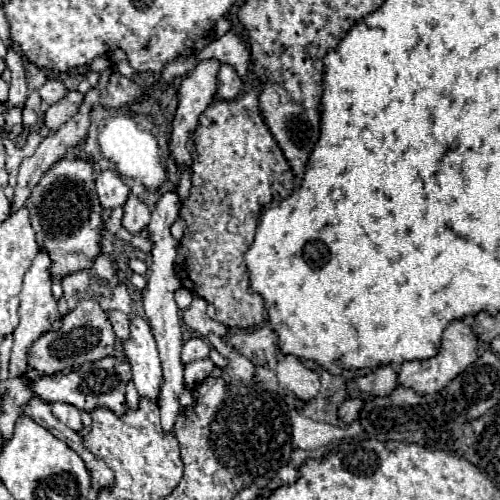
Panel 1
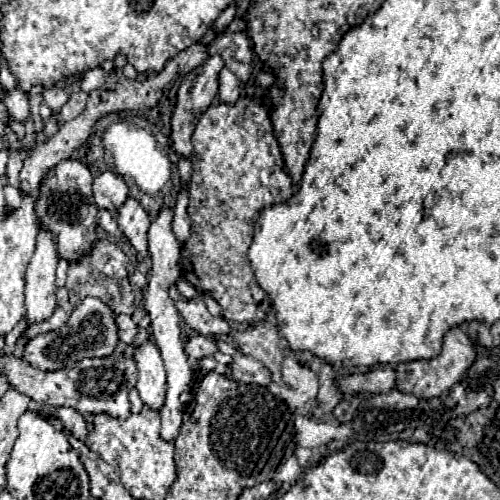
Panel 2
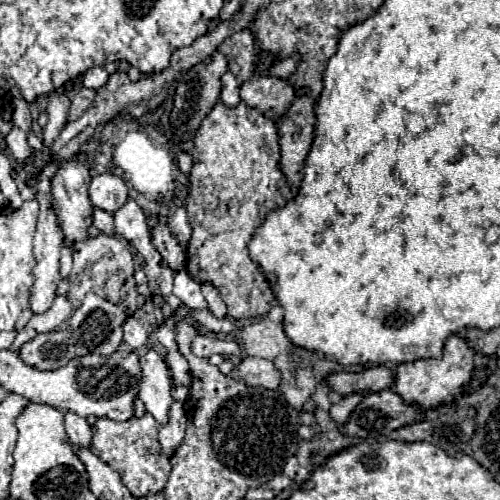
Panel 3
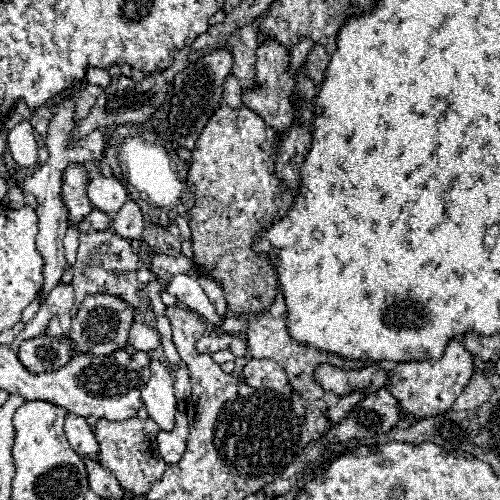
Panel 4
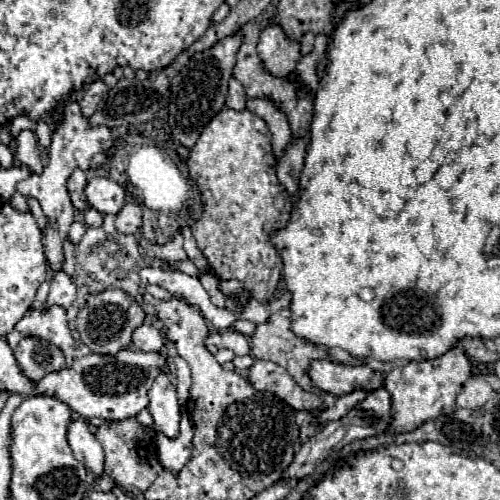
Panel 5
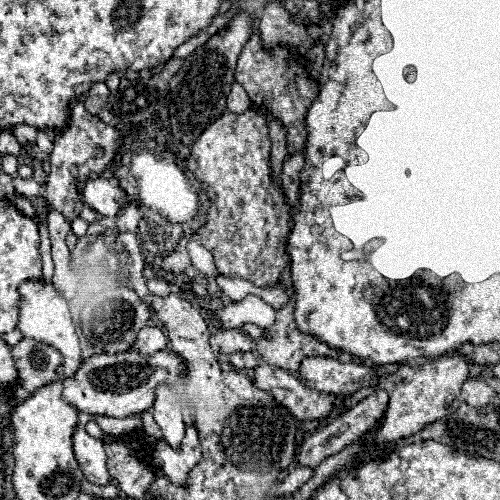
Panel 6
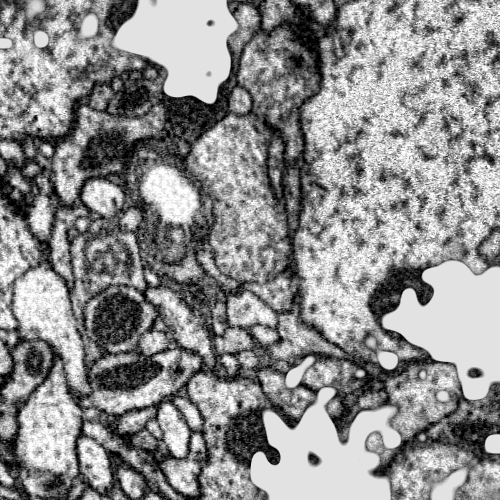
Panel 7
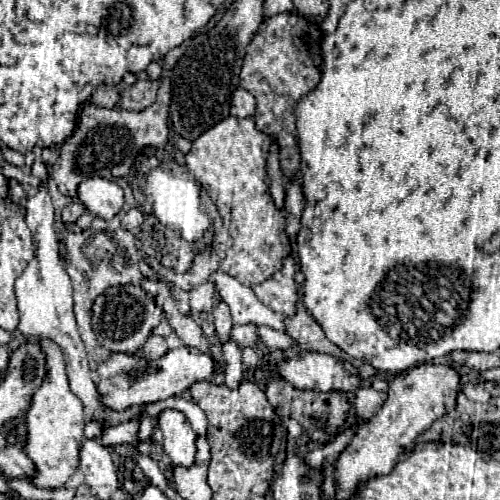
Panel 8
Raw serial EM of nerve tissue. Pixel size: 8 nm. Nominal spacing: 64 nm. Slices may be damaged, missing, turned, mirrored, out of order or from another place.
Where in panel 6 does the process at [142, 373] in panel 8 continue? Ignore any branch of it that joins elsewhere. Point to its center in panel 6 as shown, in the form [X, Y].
[122, 385]

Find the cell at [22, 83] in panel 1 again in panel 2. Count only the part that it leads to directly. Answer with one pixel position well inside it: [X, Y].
[18, 104]

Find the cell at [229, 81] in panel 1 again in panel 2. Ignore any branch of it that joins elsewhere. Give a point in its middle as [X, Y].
[231, 88]

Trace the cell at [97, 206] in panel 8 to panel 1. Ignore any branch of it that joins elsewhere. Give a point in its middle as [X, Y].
[112, 191]

